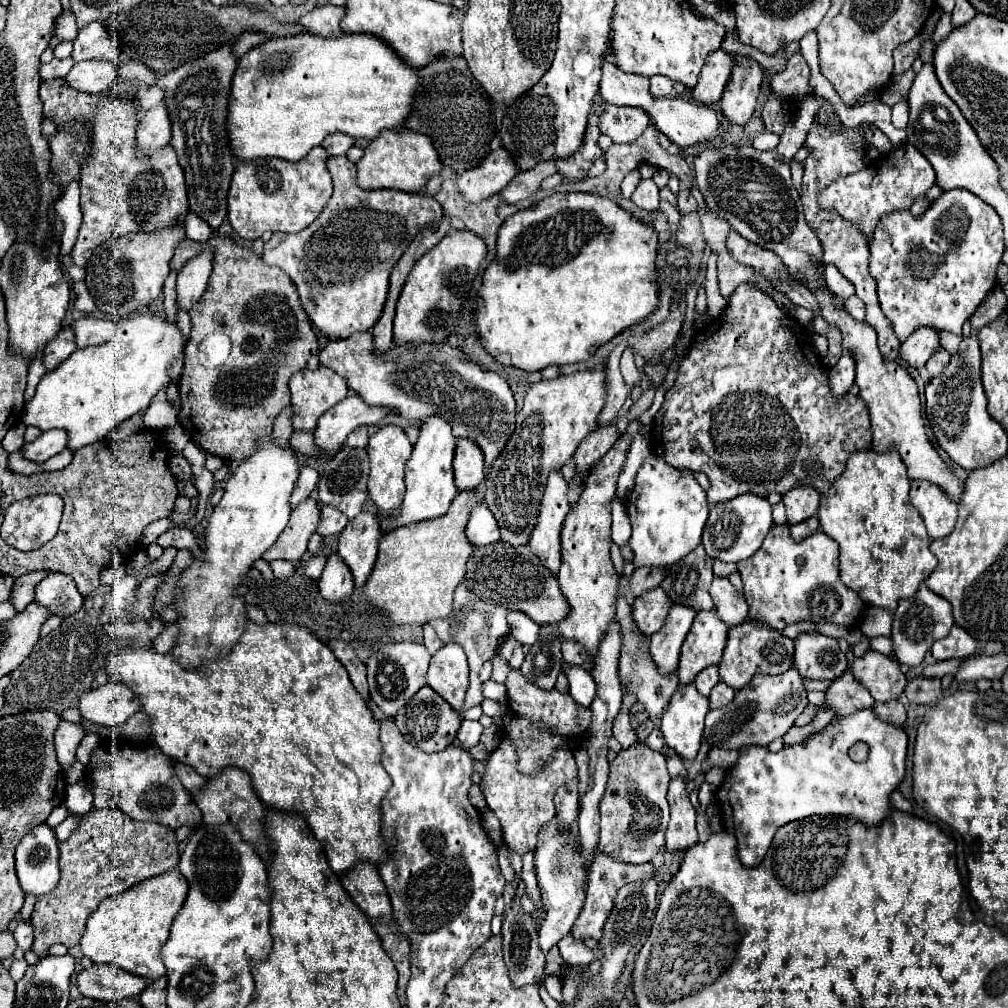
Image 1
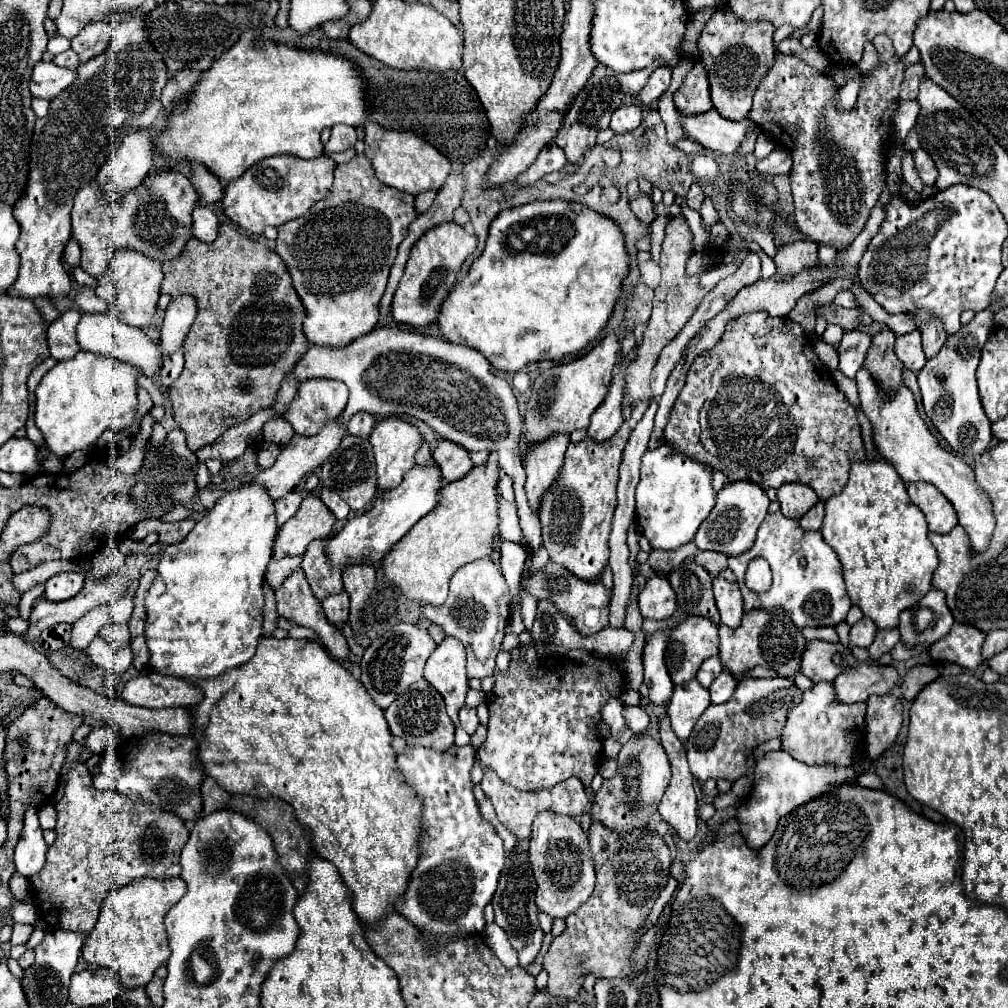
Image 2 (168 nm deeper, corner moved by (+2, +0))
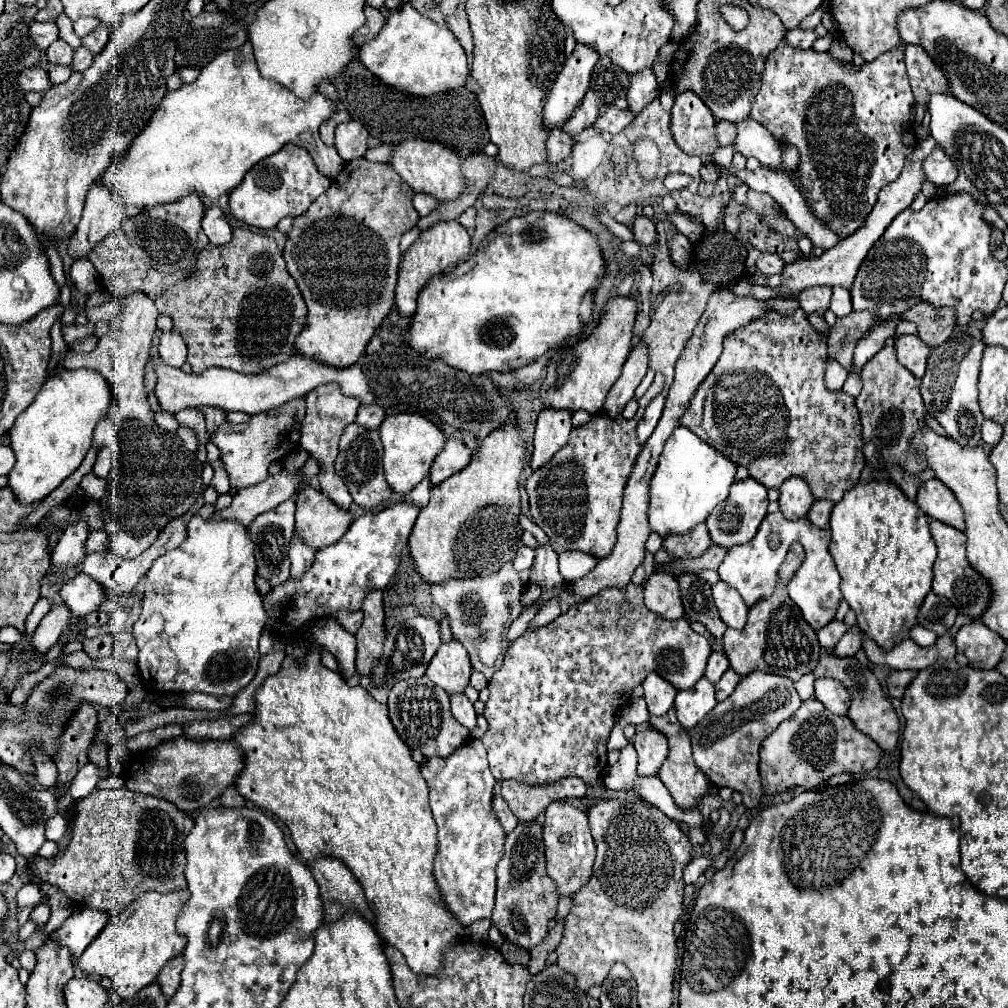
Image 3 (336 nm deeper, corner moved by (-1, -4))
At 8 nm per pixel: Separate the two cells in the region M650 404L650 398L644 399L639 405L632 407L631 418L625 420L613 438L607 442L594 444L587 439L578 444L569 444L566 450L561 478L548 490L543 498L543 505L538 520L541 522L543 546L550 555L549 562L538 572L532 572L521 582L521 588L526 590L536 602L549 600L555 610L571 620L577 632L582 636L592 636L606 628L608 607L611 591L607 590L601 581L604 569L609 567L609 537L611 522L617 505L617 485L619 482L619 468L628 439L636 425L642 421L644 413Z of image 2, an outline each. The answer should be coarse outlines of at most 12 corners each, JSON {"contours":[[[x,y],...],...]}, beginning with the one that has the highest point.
{"contours":[[[650,398],[613,438],[569,444],[538,520],[550,560],[601,581],[619,468]],[[556,562],[521,582],[582,636],[606,628],[611,591]]]}

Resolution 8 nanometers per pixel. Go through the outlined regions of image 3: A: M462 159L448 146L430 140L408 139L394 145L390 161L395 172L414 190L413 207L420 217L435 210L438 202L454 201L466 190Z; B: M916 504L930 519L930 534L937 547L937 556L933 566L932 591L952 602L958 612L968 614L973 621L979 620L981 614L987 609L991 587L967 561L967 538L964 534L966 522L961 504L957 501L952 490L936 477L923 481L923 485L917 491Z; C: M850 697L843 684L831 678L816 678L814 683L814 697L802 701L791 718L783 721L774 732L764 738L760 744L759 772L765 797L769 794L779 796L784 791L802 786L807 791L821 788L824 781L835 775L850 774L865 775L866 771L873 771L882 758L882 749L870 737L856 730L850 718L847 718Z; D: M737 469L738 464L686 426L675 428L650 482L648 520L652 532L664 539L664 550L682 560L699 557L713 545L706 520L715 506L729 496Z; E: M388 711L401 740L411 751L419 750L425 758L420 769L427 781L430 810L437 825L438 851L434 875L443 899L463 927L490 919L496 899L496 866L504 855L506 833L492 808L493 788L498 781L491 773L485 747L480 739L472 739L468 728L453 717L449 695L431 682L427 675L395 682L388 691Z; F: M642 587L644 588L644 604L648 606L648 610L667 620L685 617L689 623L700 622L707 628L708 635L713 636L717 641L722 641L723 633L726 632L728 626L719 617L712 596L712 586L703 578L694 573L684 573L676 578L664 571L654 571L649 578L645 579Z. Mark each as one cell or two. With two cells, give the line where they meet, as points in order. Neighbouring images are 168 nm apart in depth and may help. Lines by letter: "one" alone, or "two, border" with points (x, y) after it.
A: two, border (414, 193), (426, 192), (438, 201)
B: two, border (930, 519), (938, 519), (963, 531)
C: two, border (813, 697), (818, 699), (833, 713), (845, 715)
D: two, border (705, 522), (700, 521), (685, 533), (669, 533), (665, 539)
E: two, border (470, 738), (446, 757), (433, 756), (425, 759)
F: two, border (676, 578), (680, 597), (684, 616)

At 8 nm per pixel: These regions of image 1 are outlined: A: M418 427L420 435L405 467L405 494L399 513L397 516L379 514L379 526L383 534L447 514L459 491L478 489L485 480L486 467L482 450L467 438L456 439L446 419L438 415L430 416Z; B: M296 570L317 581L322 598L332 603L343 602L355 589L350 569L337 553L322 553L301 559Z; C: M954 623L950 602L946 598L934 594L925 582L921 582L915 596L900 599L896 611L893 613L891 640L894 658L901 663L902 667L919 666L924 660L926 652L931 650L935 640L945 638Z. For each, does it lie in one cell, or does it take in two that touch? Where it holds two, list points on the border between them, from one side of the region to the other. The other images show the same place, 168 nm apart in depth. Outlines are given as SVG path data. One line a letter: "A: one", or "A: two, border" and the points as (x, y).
A: two, border (457, 439), (453, 448), (452, 473), (453, 483), (458, 491)
B: two, border (328, 554), (326, 563), (317, 581)
C: one

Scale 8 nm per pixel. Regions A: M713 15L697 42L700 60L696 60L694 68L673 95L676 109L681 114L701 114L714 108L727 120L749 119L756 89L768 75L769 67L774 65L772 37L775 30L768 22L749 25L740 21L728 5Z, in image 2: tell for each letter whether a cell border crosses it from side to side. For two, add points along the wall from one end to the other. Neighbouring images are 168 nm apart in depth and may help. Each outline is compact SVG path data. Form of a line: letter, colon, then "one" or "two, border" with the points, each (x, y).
A: two, border (699, 60), (706, 66), (709, 95), (713, 107)

